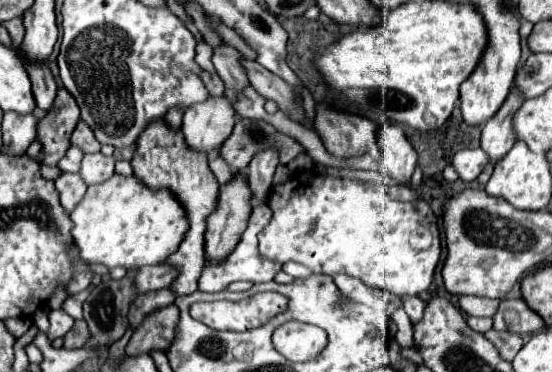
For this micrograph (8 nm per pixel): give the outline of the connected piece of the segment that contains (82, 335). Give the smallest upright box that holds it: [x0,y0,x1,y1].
[63,320,88,349]

